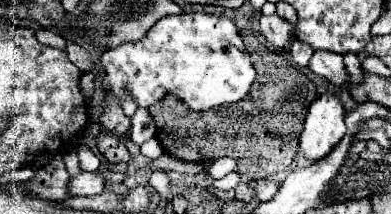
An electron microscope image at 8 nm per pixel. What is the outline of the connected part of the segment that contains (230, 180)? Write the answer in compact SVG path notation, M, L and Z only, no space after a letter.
M232 171L232 173L228 173L226 177L214 181L214 187L222 189L222 191L230 191L230 189L234 189L238 183L240 183L240 175L238 175L236 171Z

